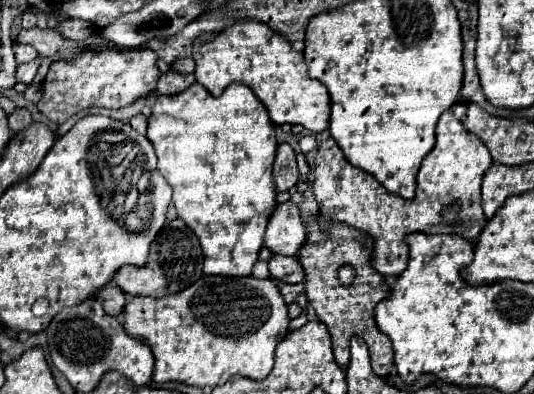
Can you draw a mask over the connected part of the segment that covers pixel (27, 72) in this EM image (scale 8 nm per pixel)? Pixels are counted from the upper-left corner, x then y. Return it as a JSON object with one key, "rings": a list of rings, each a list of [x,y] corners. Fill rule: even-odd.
{"rings":[[[35,58],[29,64],[19,64],[19,68],[17,68],[17,80],[25,82],[25,84],[31,84],[31,80],[35,78],[35,74],[39,70],[39,64],[41,64],[41,58]]]}

